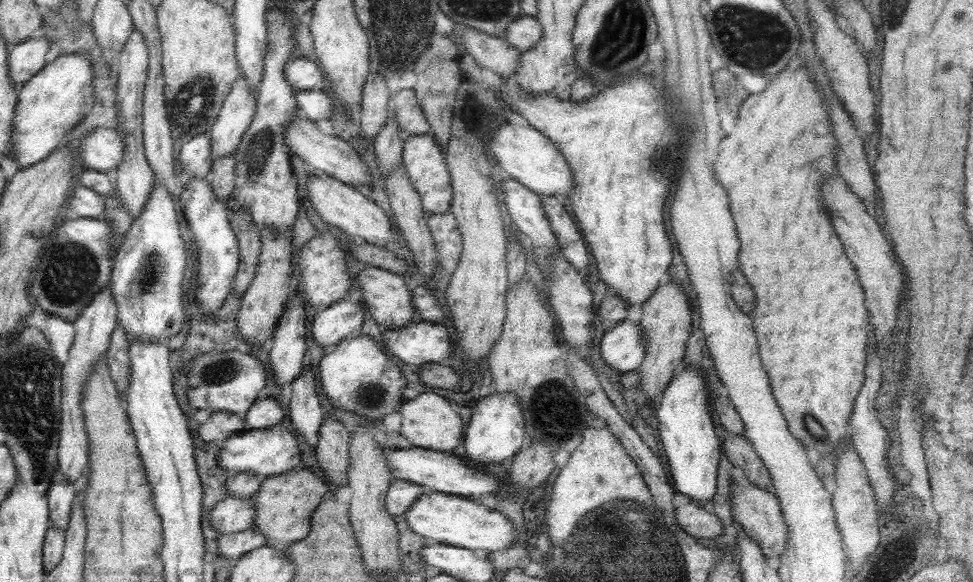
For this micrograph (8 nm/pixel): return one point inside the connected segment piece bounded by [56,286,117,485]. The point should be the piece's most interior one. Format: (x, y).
(97, 320)

